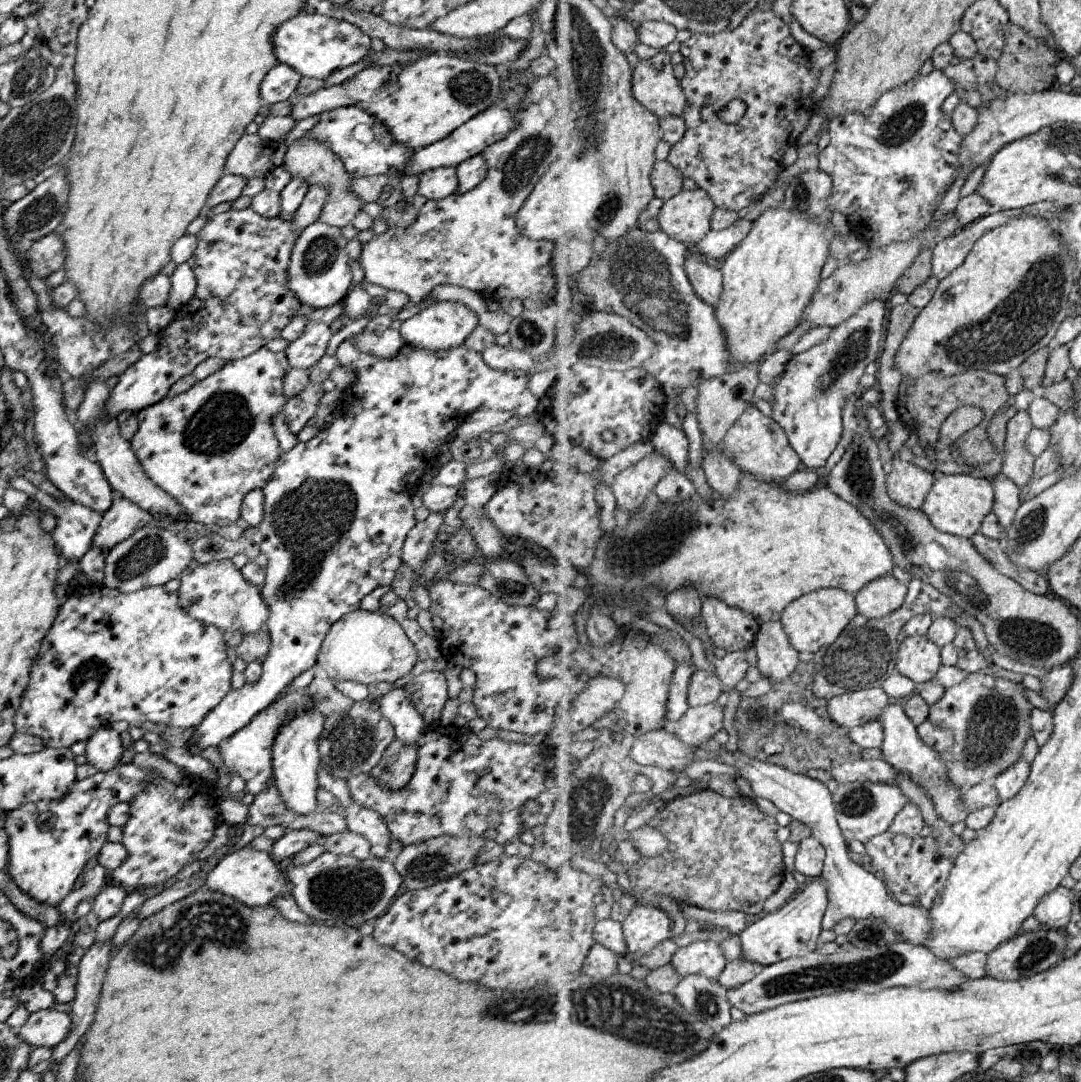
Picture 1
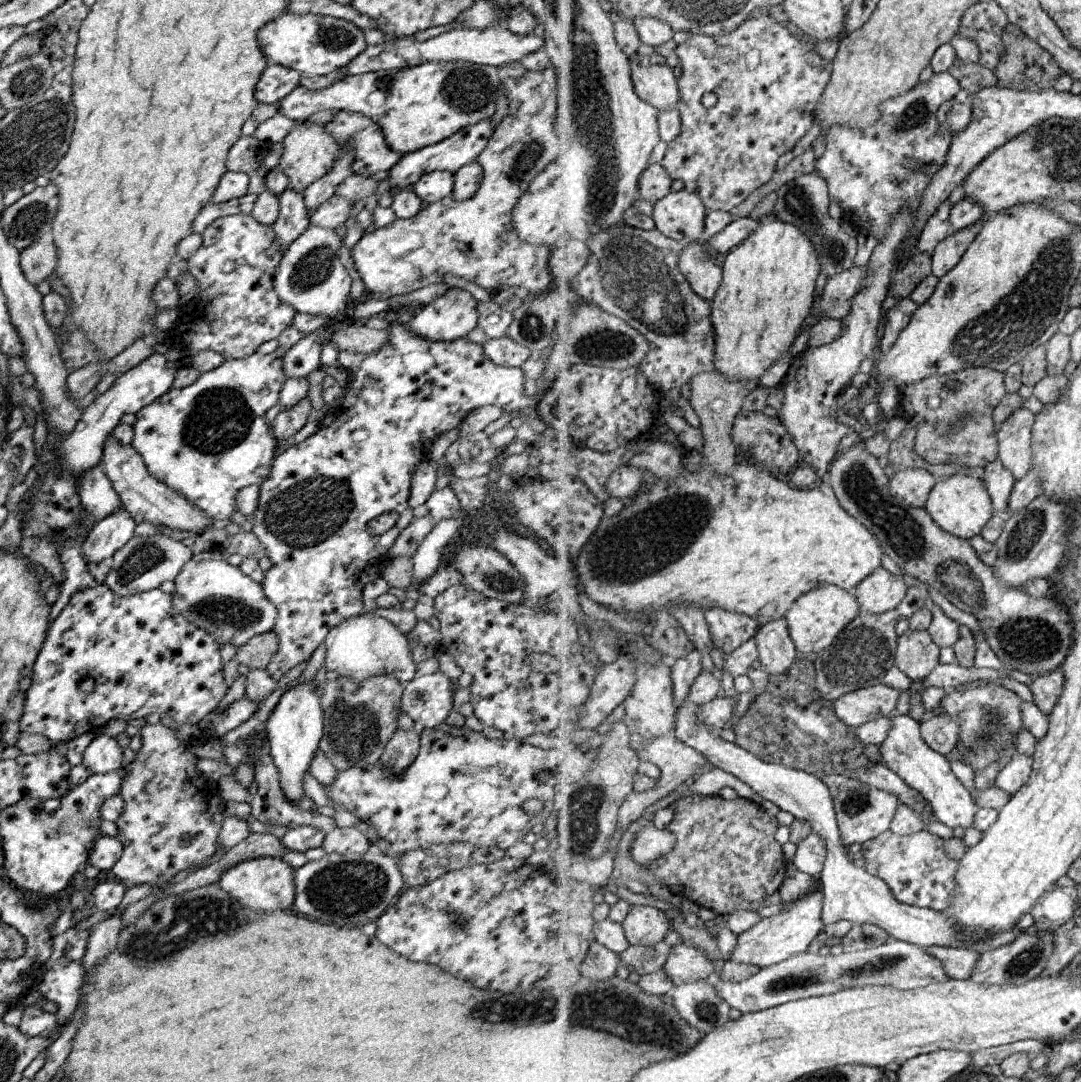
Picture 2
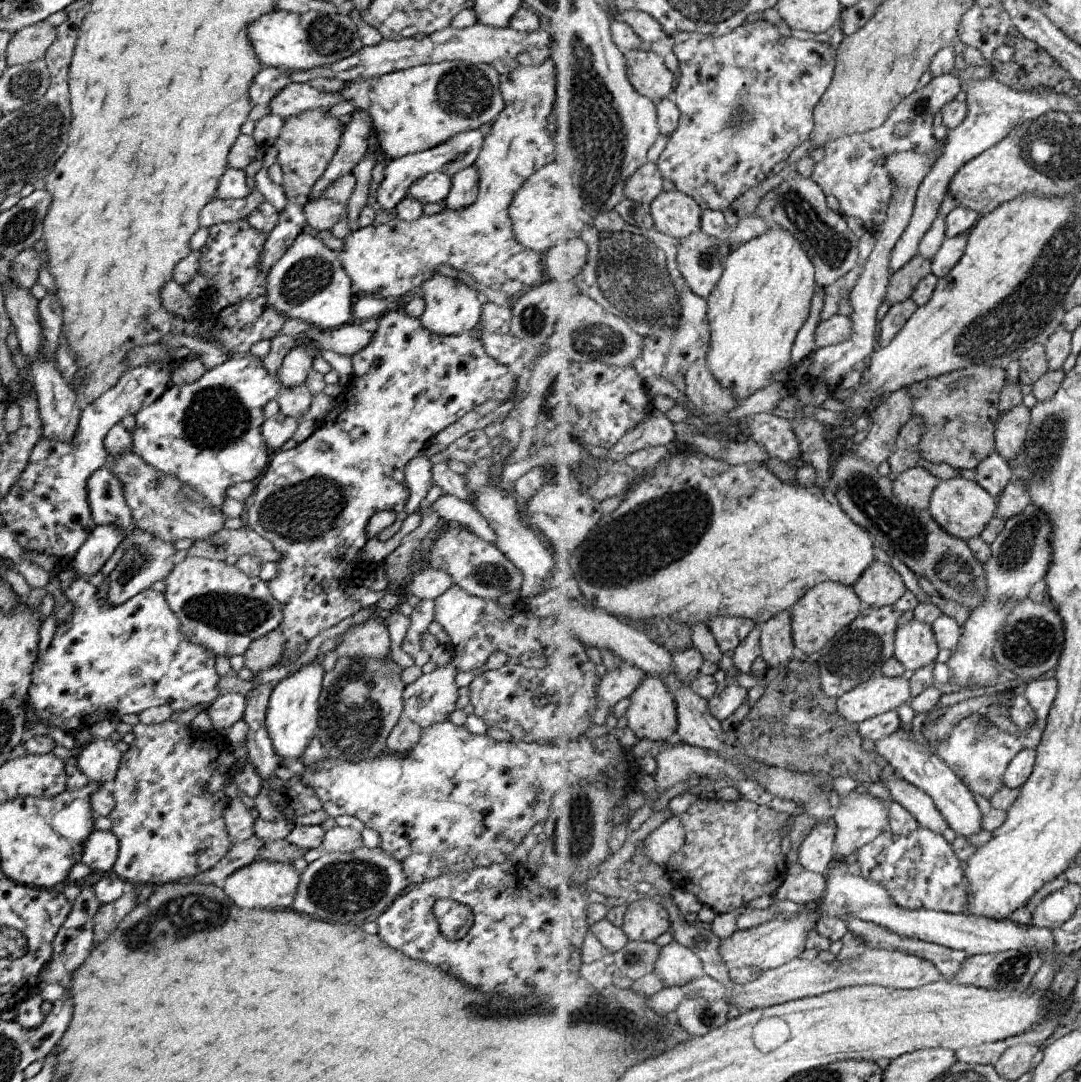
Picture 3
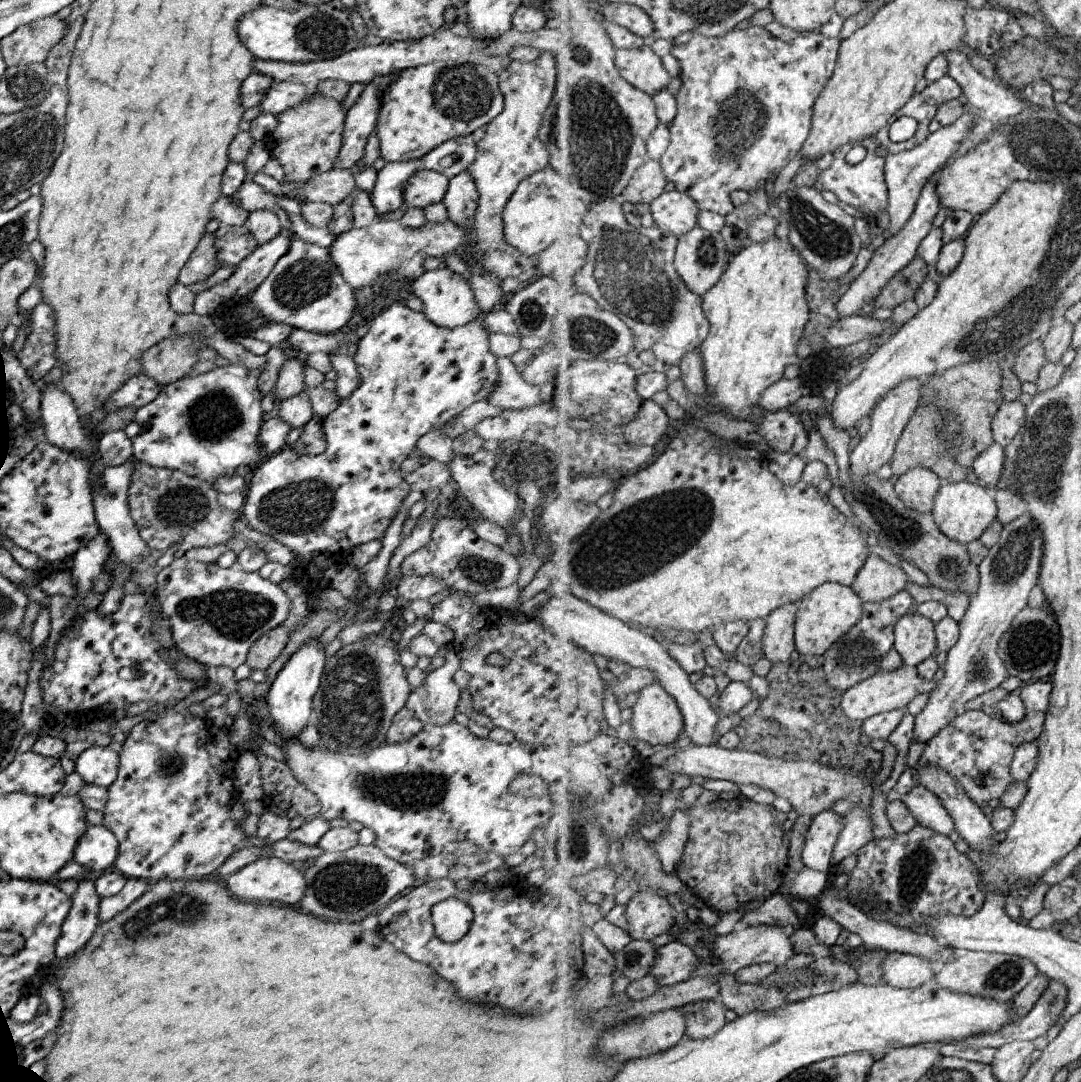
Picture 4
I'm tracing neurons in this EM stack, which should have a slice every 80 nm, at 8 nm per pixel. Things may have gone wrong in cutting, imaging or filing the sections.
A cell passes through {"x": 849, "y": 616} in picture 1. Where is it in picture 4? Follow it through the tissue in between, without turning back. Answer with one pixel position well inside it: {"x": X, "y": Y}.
{"x": 829, "y": 614}

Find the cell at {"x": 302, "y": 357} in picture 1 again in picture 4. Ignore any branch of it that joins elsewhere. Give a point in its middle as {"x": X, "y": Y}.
{"x": 289, "y": 382}

